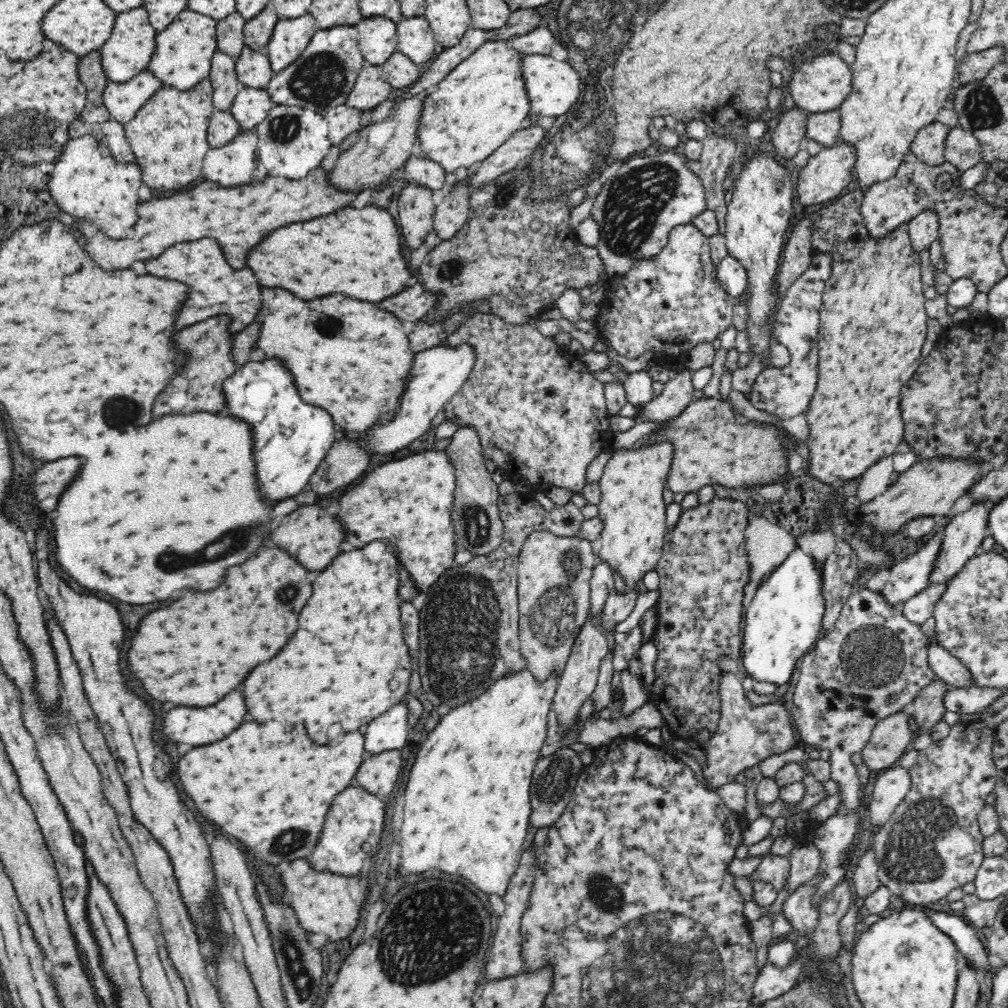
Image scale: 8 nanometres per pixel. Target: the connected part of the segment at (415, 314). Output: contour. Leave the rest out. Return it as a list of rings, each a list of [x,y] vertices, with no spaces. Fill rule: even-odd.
[[[412,280],[410,284],[412,288],[406,288],[402,292],[398,292],[396,296],[389,296],[378,302],[376,306],[380,310],[391,312],[401,321],[420,322],[428,310],[434,308],[436,302],[436,295],[428,293],[420,282]]]

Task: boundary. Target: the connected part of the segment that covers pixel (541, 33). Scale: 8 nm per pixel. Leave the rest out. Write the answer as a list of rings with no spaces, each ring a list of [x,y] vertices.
[[[536,26],[526,34],[518,34],[508,39],[508,45],[522,56],[532,54],[550,55],[552,46],[557,45],[557,38],[544,26]]]

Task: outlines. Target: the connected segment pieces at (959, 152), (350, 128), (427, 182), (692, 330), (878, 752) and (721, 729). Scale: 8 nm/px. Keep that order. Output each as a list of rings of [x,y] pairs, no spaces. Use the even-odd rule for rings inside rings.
[[[956,126],[946,139],[945,160],[963,173],[983,160],[981,150],[979,140],[971,132]]]
[[[346,103],[329,109],[323,116],[328,123],[329,139],[333,145],[341,144],[348,136],[360,131],[360,110]]]
[[[413,154],[400,166],[400,180],[410,186],[422,186],[430,190],[442,189],[445,176],[446,171],[437,162]]]
[[[688,223],[687,225],[675,226],[669,234],[668,242],[666,246],[662,248],[657,255],[652,257],[642,257],[642,260],[634,262],[630,266],[630,270],[626,270],[624,274],[616,274],[616,276],[610,276],[607,280],[607,288],[605,298],[598,304],[598,312],[593,317],[595,320],[594,326],[598,330],[597,339],[603,341],[605,344],[609,344],[612,350],[616,350],[617,354],[624,356],[624,358],[636,359],[642,356],[645,352],[653,352],[654,360],[652,364],[663,366],[661,357],[672,358],[679,360],[682,364],[684,359],[688,356],[689,350],[692,350],[695,346],[702,343],[712,343],[720,336],[725,330],[728,330],[732,326],[732,312],[736,306],[736,298],[728,295],[722,287],[720,287],[720,281],[716,278],[716,265],[710,258],[710,247],[708,246],[709,238],[700,232],[700,230],[694,228],[694,225]]]
[[[902,709],[874,727],[868,744],[860,750],[862,762],[870,771],[884,771],[898,764],[912,742],[908,720],[910,716]]]
[[[722,671],[720,674],[720,682],[718,682],[718,691],[720,691],[720,718],[716,730],[711,733],[706,744],[701,746],[701,750],[705,756],[704,764],[700,765],[700,773],[702,783],[712,791],[716,791],[729,782],[736,781],[736,776],[745,769],[756,766],[764,759],[772,756],[772,754],[782,754],[790,748],[794,748],[798,739],[795,736],[790,713],[784,707],[783,702],[766,703],[761,706],[752,708],[746,700],[746,690],[741,685],[742,678],[738,674]]]

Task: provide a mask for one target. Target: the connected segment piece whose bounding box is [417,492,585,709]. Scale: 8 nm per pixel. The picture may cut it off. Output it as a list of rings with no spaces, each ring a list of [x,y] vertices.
[[[518,492],[501,496],[498,513],[502,519],[504,537],[496,551],[488,555],[476,555],[462,565],[454,565],[425,593],[427,601],[420,610],[420,648],[418,648],[418,666],[421,688],[426,698],[435,707],[441,704],[450,708],[462,706],[484,694],[492,682],[527,668],[526,660],[520,650],[519,610],[517,595],[517,568],[524,542],[530,534],[538,531],[552,532],[558,537],[576,537],[580,526],[585,522],[580,507],[572,501],[562,507],[548,511],[529,495]]]

